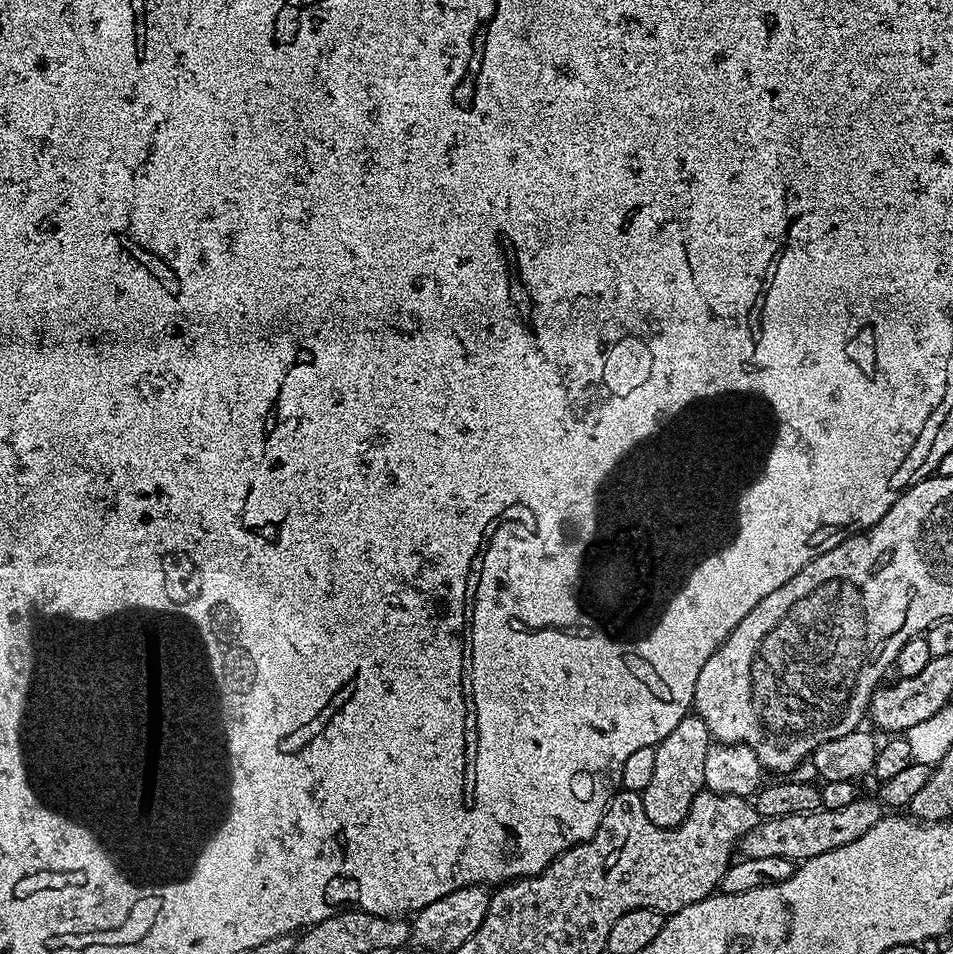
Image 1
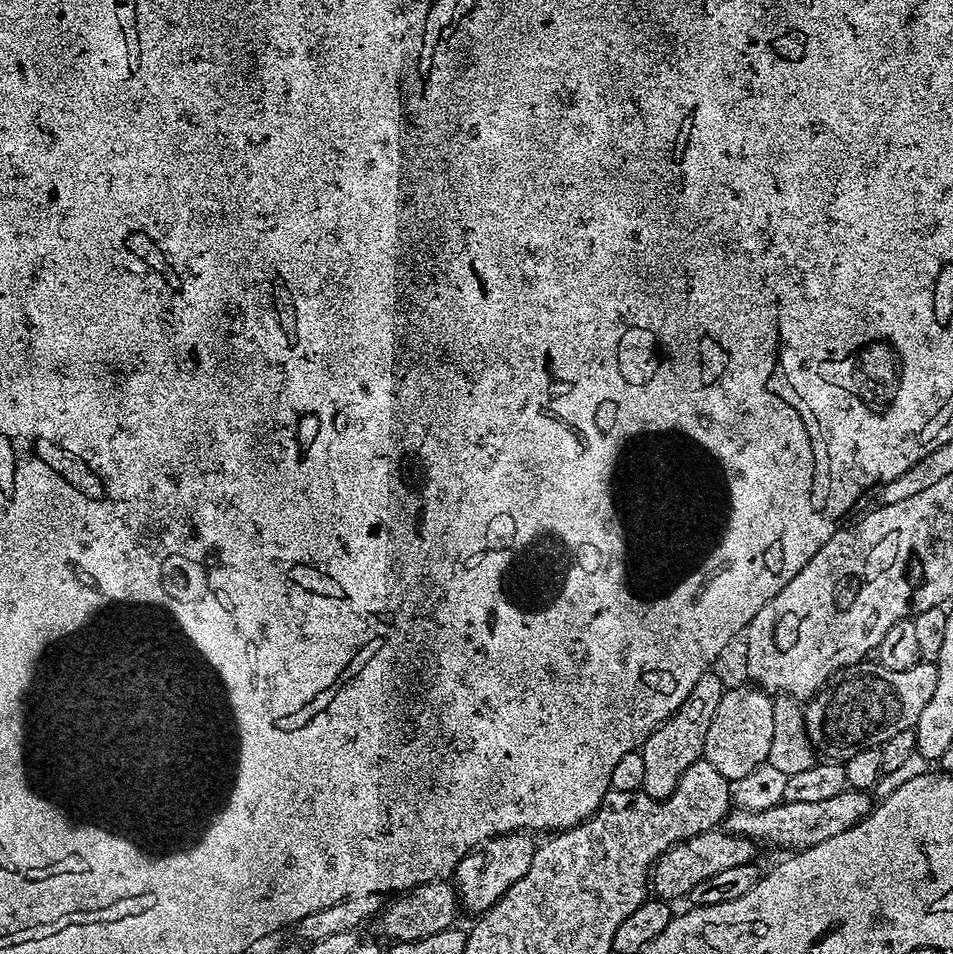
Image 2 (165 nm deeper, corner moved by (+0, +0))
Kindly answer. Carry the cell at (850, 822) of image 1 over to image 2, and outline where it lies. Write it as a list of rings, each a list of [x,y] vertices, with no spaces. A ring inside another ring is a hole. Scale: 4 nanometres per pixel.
[[[713,830],[699,832],[682,842],[678,842],[673,848],[667,848],[661,854],[650,869],[650,888],[659,899],[676,902],[676,899],[687,897],[698,882],[710,878],[722,870],[730,870],[733,866],[753,863],[757,858],[757,841],[748,839],[747,836],[735,836],[727,830]]]

